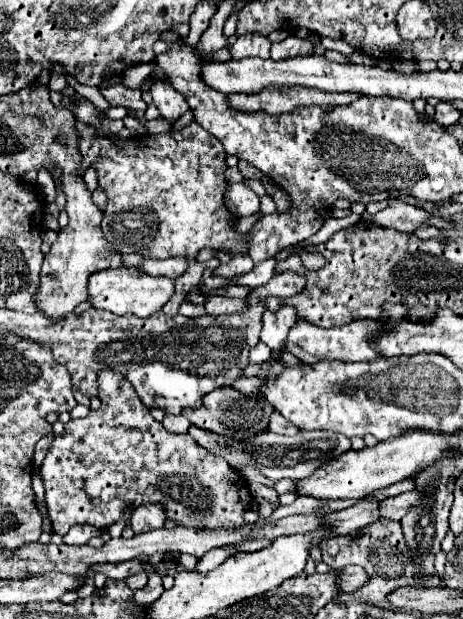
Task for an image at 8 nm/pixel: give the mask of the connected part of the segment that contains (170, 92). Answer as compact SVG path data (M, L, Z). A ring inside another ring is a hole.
M156 80L156 82L152 84L152 88L150 88L150 94L152 94L154 104L156 104L156 108L160 110L160 114L162 114L166 120L170 120L170 122L178 120L178 118L188 110L188 104L186 104L184 96L182 96L180 92L176 92L176 90L174 90L168 82L164 82L164 80Z

